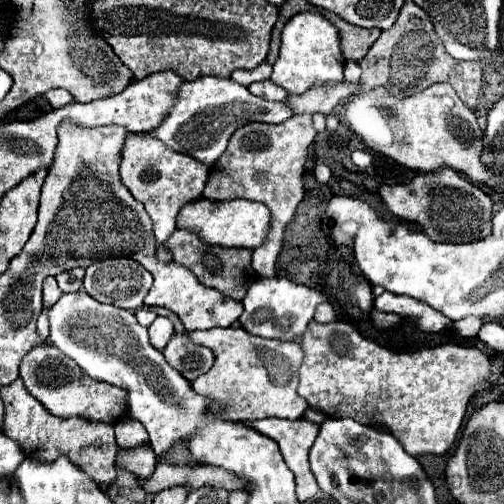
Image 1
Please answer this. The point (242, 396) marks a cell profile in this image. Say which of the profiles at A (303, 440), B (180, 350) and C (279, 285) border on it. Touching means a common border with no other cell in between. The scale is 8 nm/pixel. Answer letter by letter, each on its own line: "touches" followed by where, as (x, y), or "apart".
A: touches (274, 417)
B: touches (207, 348)
C: touches (264, 337)

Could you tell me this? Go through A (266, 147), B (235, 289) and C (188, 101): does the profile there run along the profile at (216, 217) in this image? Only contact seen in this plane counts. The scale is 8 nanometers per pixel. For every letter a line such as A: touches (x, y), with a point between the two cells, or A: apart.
A: touches (248, 200)
B: touches (210, 242)
C: apart

